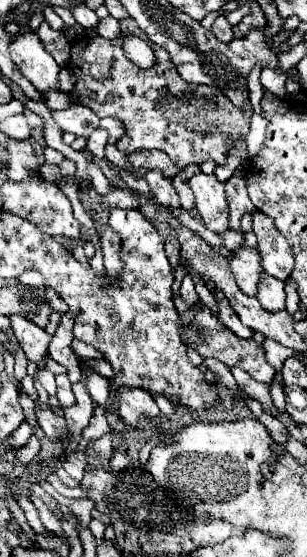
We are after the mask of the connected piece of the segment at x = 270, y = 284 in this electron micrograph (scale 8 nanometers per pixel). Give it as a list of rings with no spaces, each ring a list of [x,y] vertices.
[[[262,275],[258,285],[258,301],[266,311],[284,311],[286,309],[286,293],[284,293],[284,281],[274,279],[270,275]]]

